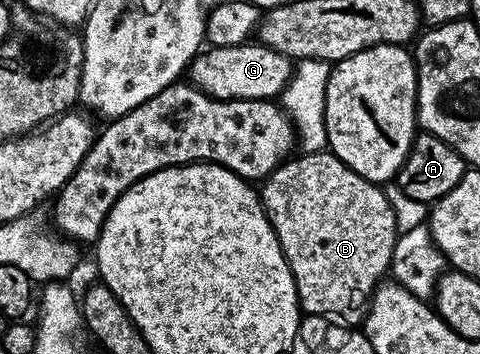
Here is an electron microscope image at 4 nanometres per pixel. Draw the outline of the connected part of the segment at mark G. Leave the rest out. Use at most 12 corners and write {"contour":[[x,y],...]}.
{"contour":[[259,42],[207,47],[189,83],[217,100],[274,100],[292,60]]}

